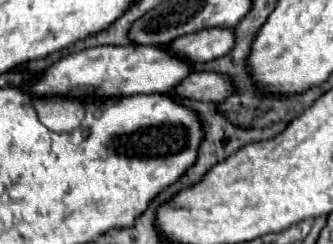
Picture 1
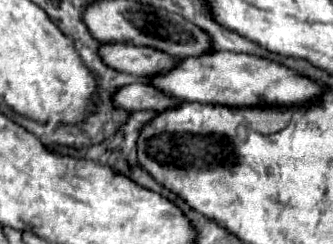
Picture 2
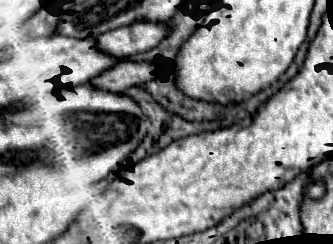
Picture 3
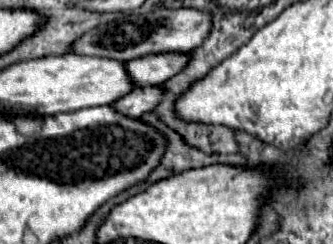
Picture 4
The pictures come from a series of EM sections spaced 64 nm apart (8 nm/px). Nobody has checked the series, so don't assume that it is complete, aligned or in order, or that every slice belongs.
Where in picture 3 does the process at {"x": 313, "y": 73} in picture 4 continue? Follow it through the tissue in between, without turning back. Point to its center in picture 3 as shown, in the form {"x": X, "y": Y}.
{"x": 251, "y": 35}

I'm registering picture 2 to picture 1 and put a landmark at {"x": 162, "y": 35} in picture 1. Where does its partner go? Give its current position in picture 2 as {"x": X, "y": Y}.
{"x": 163, "y": 43}

